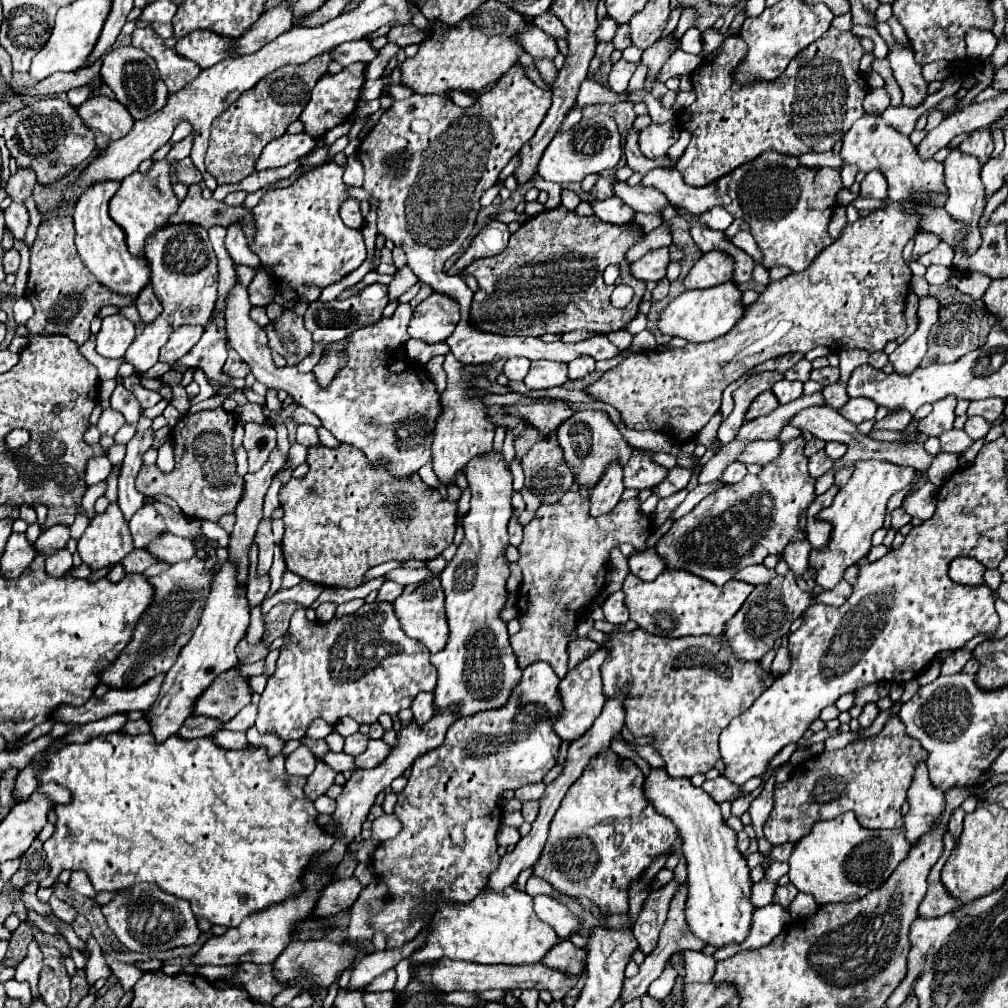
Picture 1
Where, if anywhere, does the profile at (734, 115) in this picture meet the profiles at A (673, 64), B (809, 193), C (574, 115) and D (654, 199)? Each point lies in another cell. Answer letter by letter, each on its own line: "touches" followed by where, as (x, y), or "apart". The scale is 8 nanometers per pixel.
A: touches (697, 66)
B: touches (733, 170)
C: apart
D: apart

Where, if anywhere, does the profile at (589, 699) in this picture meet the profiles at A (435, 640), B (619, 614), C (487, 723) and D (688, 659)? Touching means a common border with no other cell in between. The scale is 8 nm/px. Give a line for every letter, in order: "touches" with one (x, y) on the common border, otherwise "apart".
A: apart
B: apart
C: touches (558, 713)
D: touches (600, 673)

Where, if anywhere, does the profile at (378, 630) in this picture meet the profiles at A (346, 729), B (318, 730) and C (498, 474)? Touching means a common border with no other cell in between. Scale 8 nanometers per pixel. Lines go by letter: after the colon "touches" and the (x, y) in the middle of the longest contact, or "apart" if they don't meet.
A: touches (349, 717)
B: touches (316, 719)
C: touches (435, 669)

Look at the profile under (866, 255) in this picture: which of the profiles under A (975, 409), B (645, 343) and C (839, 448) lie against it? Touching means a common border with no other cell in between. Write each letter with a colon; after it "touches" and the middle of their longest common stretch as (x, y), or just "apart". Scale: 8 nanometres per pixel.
A: apart
B: touches (642, 351)
C: apart

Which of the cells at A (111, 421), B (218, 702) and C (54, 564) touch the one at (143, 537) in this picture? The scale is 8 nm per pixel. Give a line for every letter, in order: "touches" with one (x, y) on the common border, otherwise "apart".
A: apart
B: apart
C: apart

